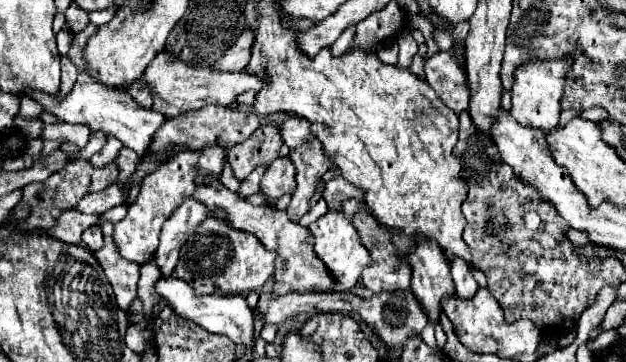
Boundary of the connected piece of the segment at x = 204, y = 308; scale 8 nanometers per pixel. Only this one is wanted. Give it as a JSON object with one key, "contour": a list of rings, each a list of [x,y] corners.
{"contour":[[[160,276],[154,284],[156,294],[160,298],[164,298],[168,302],[168,306],[174,310],[174,314],[178,314],[184,320],[192,320],[198,326],[202,326],[208,332],[216,332],[216,334],[226,334],[234,344],[244,344],[250,346],[252,344],[252,310],[246,304],[244,296],[238,294],[210,294],[210,296],[198,296],[194,292],[194,288],[184,282],[178,276]]]}

